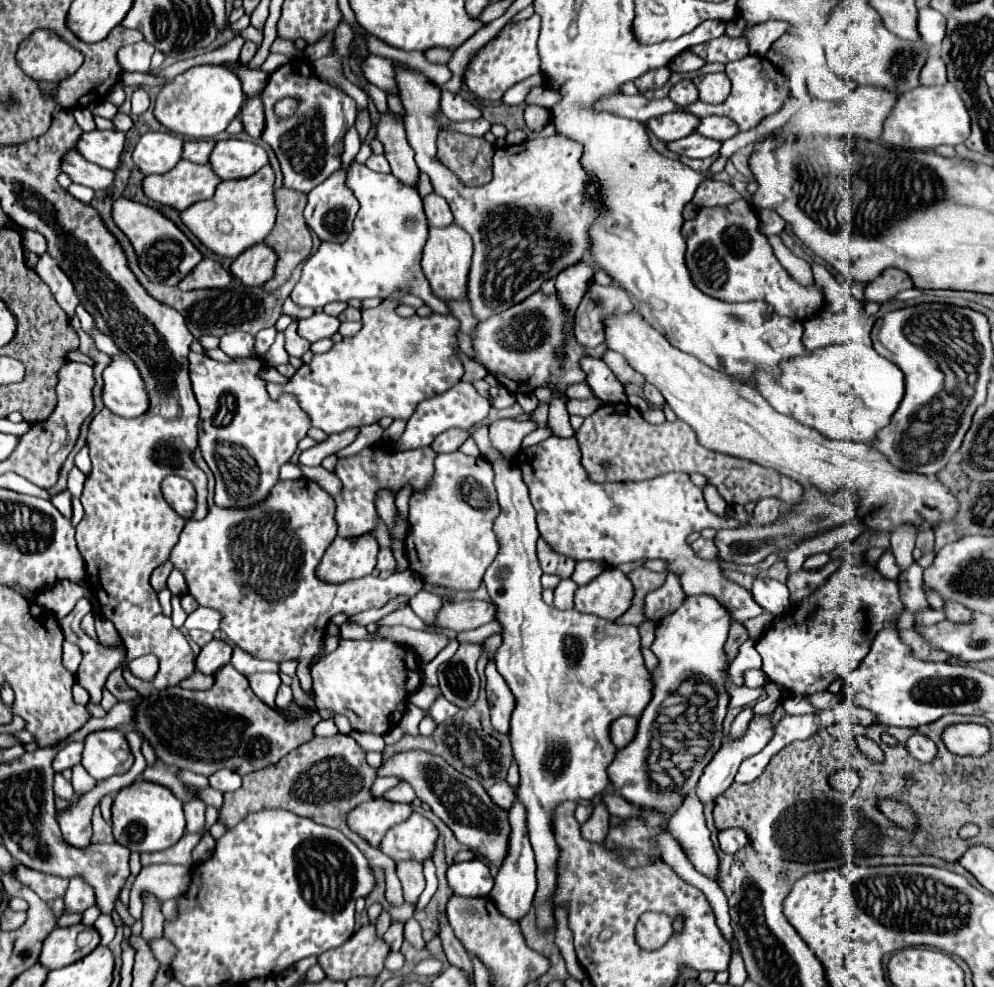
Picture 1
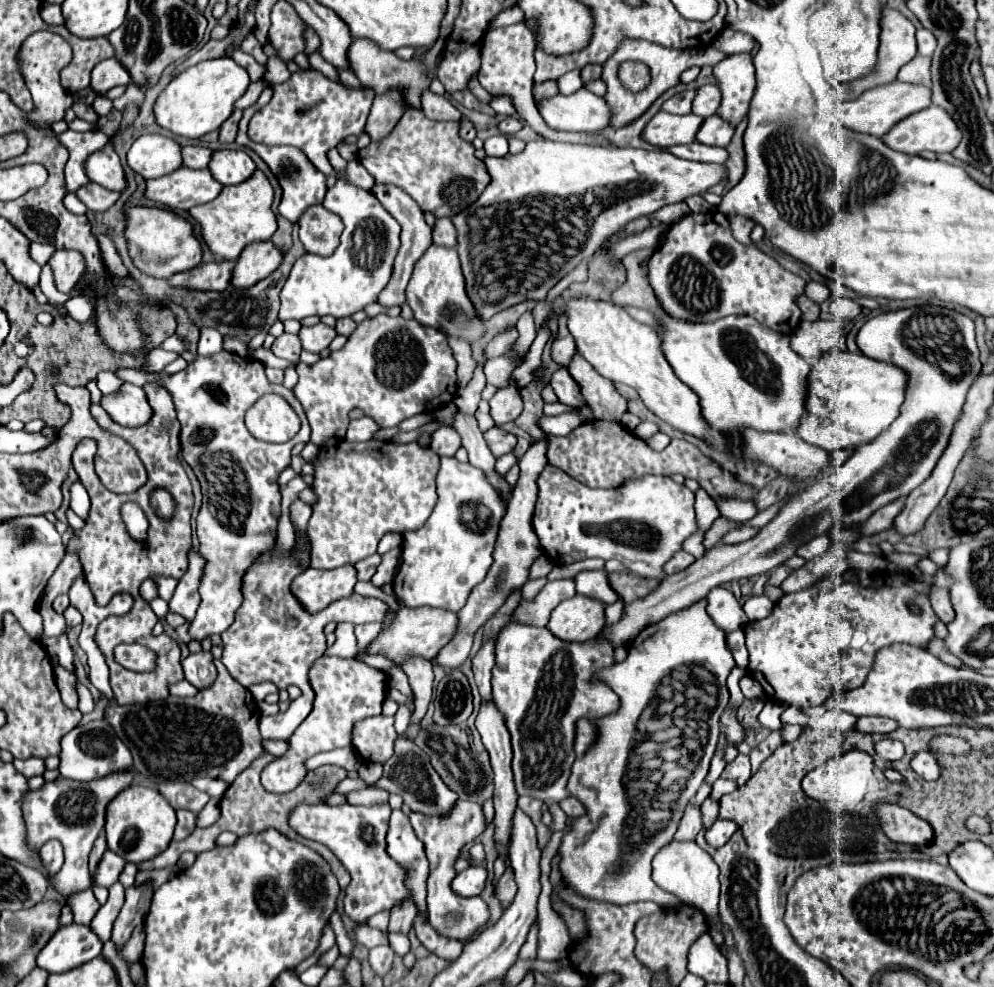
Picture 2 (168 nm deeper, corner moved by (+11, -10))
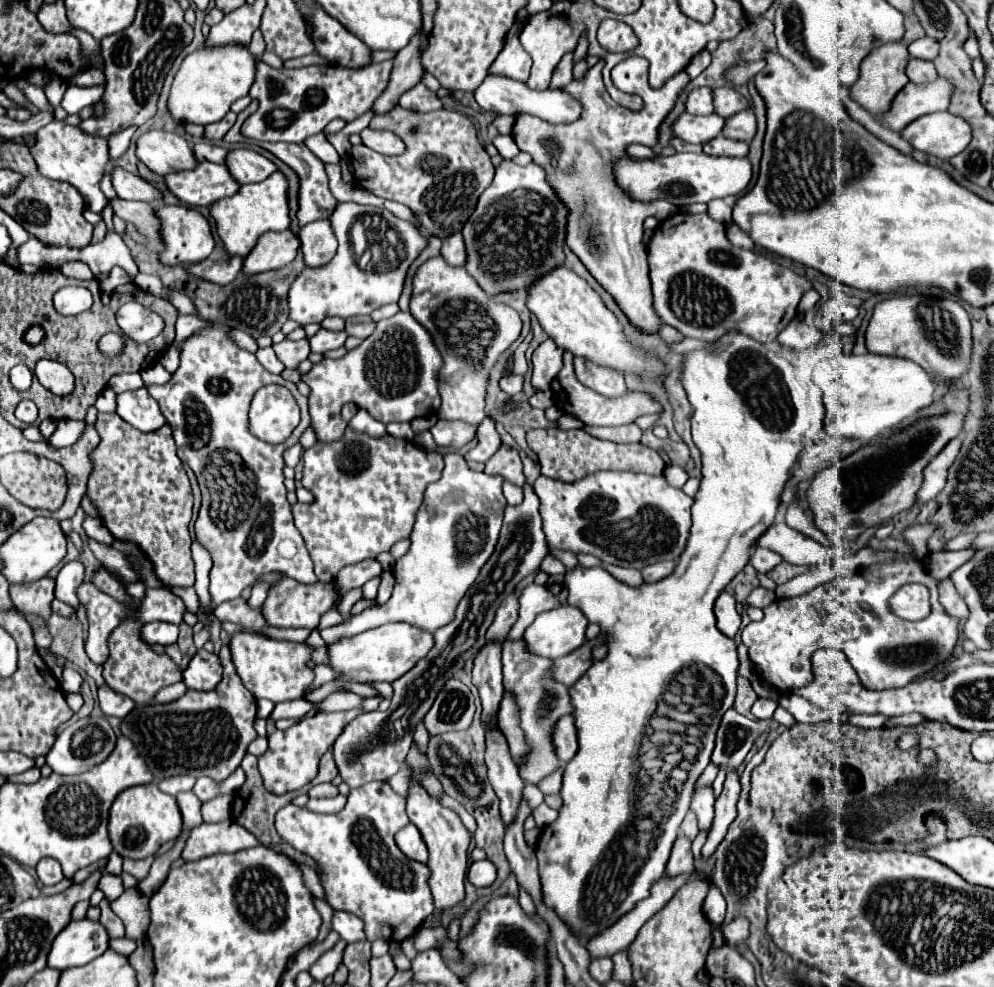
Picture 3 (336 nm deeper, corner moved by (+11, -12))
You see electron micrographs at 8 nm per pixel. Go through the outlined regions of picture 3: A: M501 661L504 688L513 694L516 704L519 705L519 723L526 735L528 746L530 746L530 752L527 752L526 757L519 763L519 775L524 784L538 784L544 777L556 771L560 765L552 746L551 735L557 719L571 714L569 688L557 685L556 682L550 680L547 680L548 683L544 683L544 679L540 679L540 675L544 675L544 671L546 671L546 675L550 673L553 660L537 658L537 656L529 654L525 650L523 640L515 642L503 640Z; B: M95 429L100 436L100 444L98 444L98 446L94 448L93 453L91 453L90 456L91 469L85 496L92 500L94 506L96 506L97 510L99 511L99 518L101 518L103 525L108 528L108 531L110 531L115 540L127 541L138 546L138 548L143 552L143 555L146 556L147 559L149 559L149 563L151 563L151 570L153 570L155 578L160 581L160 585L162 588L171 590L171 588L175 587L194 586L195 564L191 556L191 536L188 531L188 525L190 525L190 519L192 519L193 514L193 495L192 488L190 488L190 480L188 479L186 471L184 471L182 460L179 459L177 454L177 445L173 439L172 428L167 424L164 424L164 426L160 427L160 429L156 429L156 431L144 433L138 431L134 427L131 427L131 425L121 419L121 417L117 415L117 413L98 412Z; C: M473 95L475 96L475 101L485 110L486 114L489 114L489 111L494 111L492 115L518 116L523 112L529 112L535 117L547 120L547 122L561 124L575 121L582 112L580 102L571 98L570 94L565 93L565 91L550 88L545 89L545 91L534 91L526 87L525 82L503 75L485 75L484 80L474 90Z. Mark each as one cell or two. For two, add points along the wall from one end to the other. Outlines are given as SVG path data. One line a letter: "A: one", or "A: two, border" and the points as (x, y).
A: one
B: one
C: one

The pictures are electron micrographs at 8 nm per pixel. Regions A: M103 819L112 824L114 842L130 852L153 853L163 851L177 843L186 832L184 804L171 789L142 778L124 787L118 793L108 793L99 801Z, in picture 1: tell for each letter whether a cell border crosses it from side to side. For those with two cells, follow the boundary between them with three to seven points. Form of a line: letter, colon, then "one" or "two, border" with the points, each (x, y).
A: two, border (113, 795), (111, 807), (112, 823)

